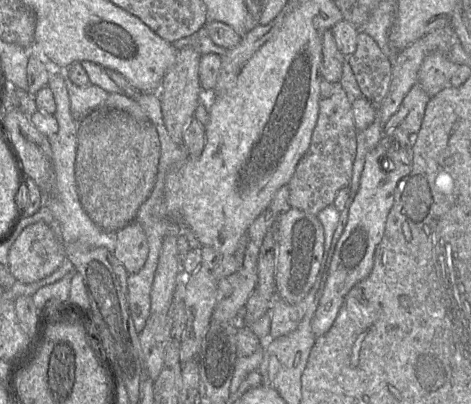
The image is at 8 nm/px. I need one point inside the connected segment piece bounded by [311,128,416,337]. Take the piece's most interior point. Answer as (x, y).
(391, 160)

